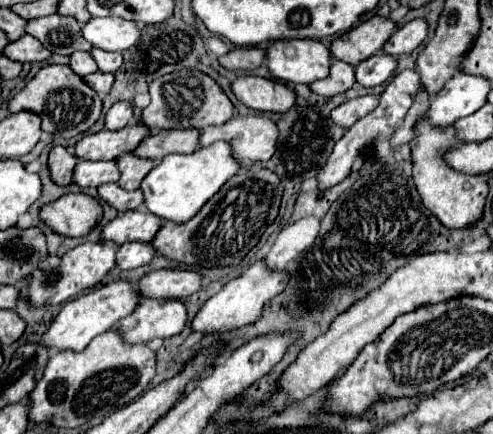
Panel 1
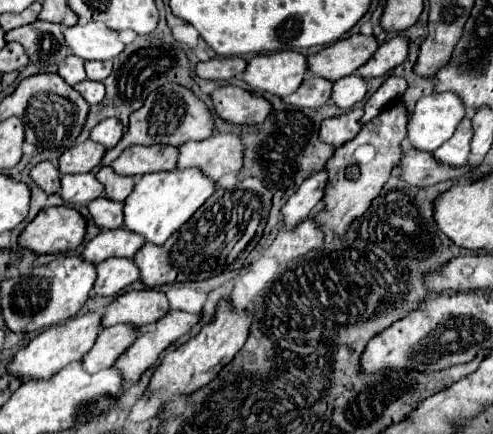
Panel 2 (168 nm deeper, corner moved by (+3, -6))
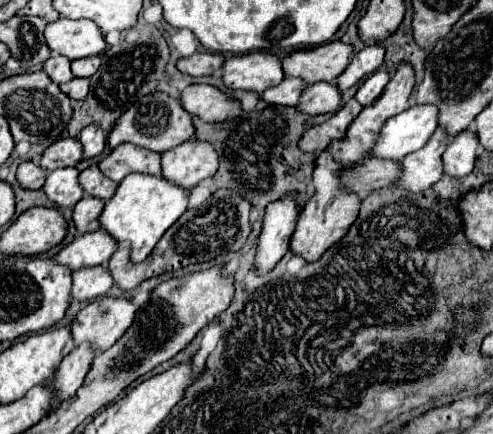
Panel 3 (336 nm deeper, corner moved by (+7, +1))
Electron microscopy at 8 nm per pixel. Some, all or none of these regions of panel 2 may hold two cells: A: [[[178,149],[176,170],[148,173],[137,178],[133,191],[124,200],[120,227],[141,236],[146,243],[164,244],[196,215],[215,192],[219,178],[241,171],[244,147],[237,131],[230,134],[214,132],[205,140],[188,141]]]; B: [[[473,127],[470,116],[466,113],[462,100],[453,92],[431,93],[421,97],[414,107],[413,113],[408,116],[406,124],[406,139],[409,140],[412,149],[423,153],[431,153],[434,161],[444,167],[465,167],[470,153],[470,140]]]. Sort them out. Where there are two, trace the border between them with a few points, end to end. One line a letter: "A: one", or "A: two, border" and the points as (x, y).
A: two, border (176, 169), (186, 167), (197, 168), (214, 183)
B: two, border (467, 115), (457, 124), (453, 133), (431, 153)

